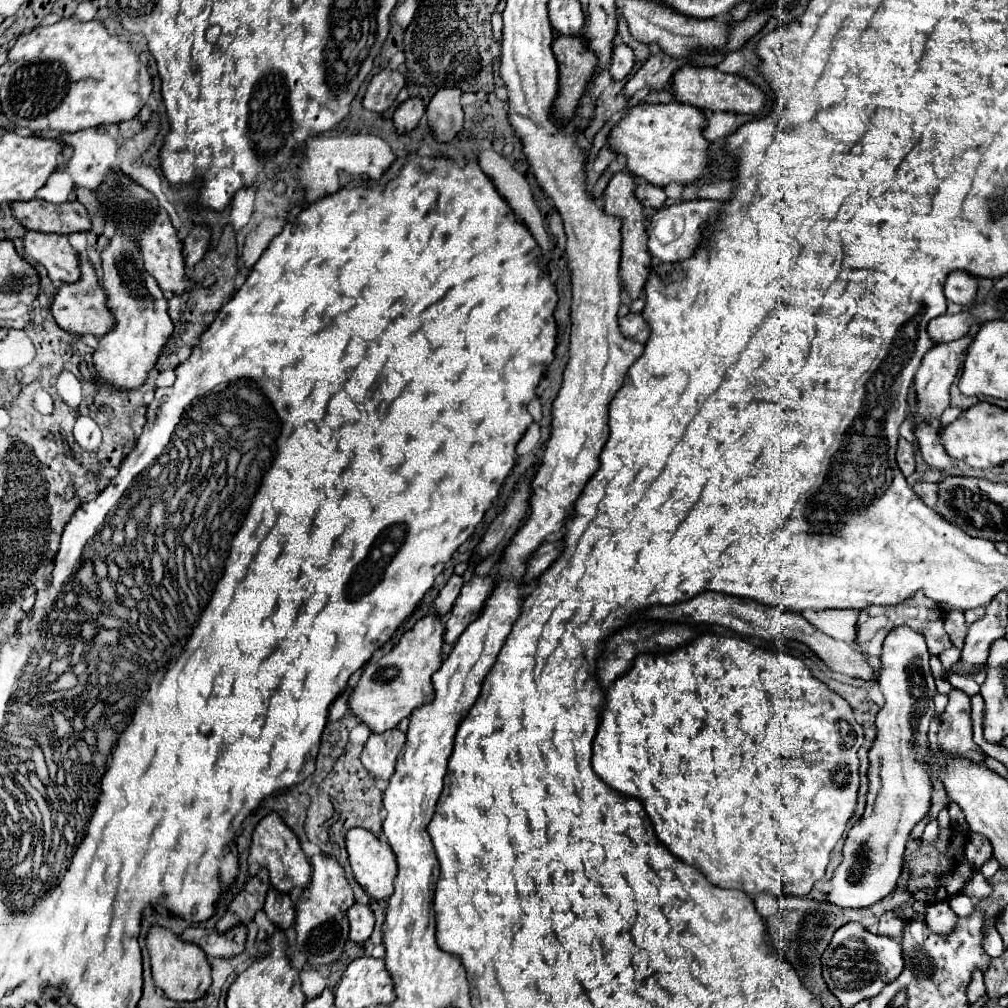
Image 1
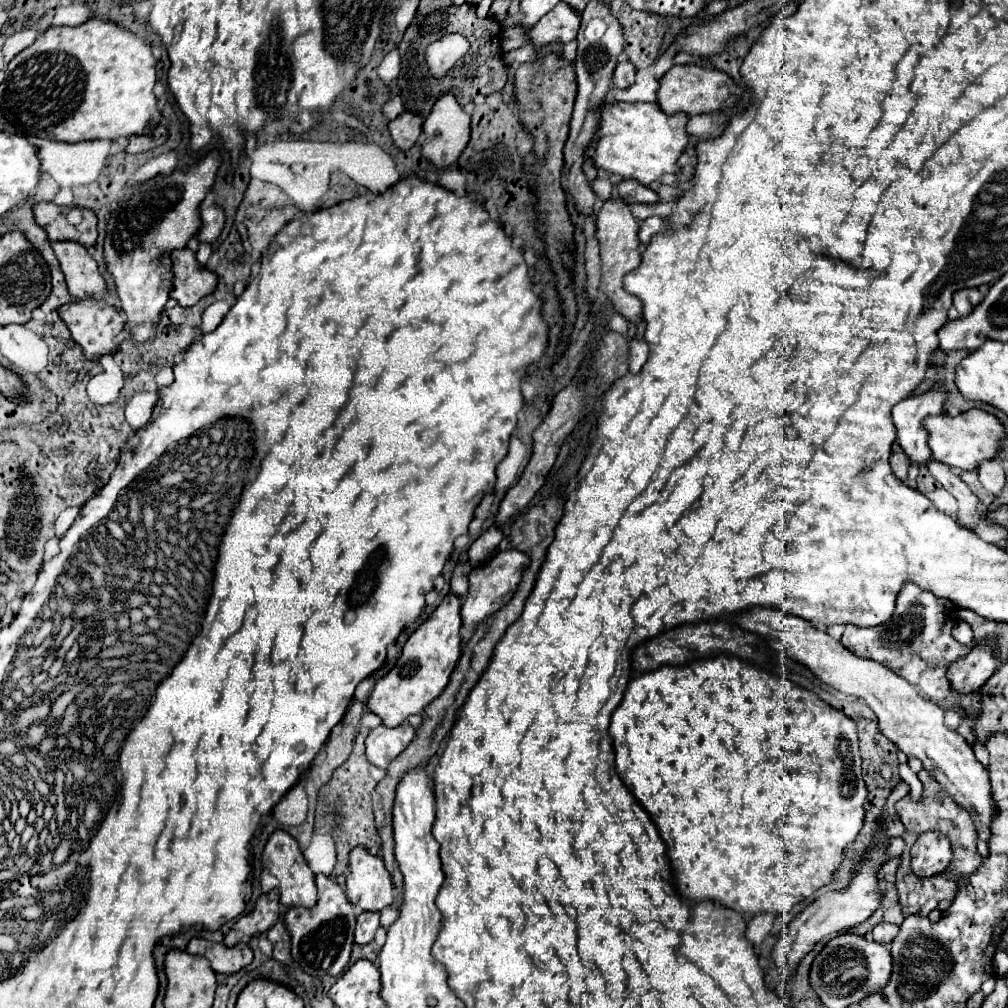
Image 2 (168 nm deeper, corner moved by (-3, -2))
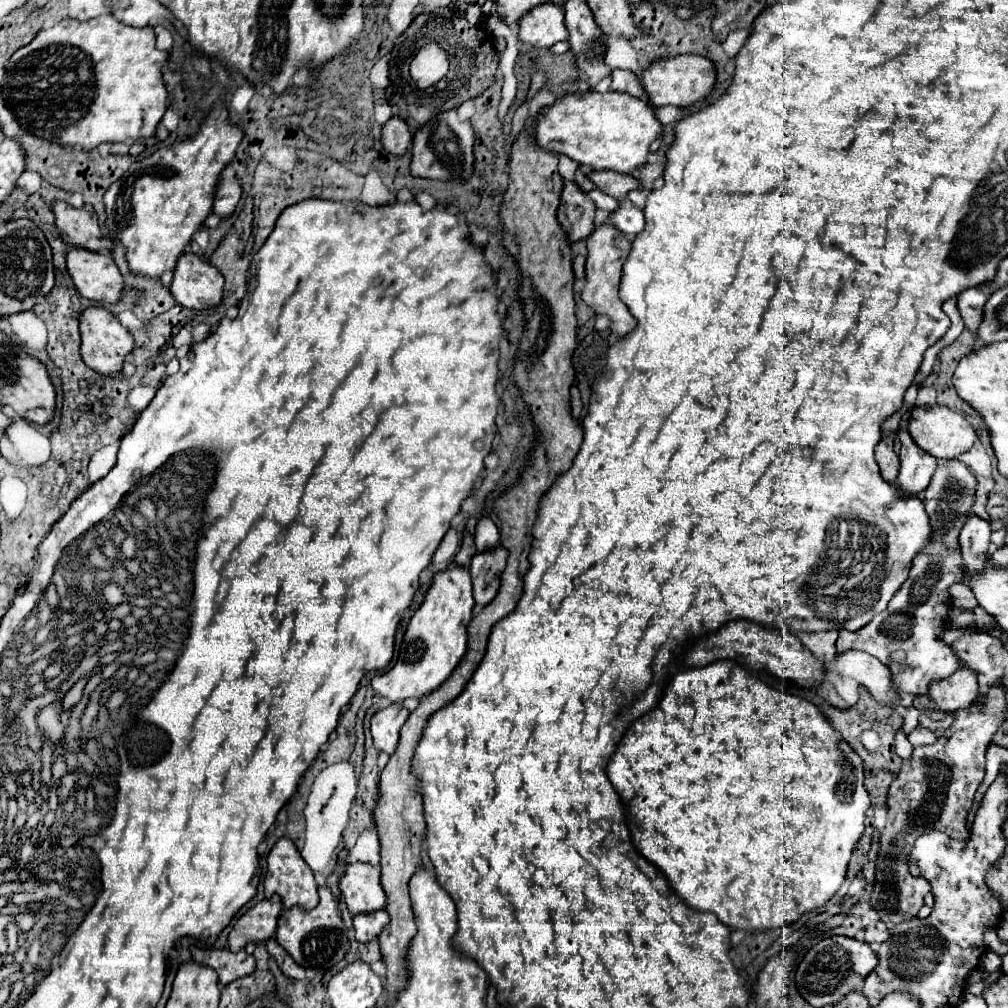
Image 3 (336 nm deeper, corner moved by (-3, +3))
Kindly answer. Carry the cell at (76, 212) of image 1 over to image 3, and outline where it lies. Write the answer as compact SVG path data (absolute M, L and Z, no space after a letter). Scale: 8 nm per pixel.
M56 201L52 209L56 217L56 227L66 245L84 247L90 251L100 251L100 249L110 251L112 249L112 241L102 237L100 233L98 219L96 219L92 205L84 205L76 209L64 201Z

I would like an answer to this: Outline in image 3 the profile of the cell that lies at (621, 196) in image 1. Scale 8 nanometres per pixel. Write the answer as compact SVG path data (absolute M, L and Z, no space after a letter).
M612 223L596 225L592 235L588 237L588 261L586 261L586 287L582 289L582 299L598 313L608 315L612 319L612 333L628 335L636 327L636 319L632 317L626 303L618 297L618 285L622 275L622 265L630 255L632 243L622 231L616 231Z

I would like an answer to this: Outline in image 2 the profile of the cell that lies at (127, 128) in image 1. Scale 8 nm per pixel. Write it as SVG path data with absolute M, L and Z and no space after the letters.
M144 134L144 136L132 136L132 138L128 140L126 152L130 152L130 154L140 154L140 152L146 152L146 150L152 150L152 148L156 148L154 136L152 136L152 134Z

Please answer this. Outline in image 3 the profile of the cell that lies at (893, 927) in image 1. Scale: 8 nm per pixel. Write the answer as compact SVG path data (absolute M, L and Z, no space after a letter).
M878 921L878 923L870 925L870 927L866 927L866 937L864 939L868 943L882 943L888 937L890 937L890 931L888 931L888 927L886 927L884 921Z

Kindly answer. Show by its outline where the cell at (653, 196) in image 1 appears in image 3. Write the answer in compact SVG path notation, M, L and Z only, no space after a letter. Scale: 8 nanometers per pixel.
M592 171L588 177L594 181L594 185L600 191L604 191L604 193L616 197L616 199L622 199L630 191L640 189L640 181L636 177L616 173L616 171Z

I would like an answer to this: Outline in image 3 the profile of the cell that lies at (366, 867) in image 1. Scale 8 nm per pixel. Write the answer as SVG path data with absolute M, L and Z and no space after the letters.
M348 863L338 887L344 905L352 915L384 909L388 903L386 891L380 883L380 869L370 863Z

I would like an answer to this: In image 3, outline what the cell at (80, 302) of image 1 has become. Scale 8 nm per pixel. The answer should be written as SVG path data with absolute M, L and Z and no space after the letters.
M88 307L82 311L80 315L80 335L82 335L82 349L80 355L84 359L84 363L98 371L100 375L112 375L118 373L122 369L124 357L134 349L134 337L132 333L120 325L120 321L106 311L104 307Z

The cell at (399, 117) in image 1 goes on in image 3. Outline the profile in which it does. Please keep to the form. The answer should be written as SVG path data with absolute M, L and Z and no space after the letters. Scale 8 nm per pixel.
M392 117L382 127L382 143L394 155L404 155L408 145L412 143L412 133L410 133L408 125L400 117Z

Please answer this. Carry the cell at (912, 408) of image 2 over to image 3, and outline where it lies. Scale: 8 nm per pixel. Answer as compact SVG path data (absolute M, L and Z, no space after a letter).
M908 415L902 417L900 429L896 431L900 439L900 473L898 473L898 485L910 495L918 495L924 491L936 471L936 459L928 455L924 449L920 449L914 439L908 433Z

